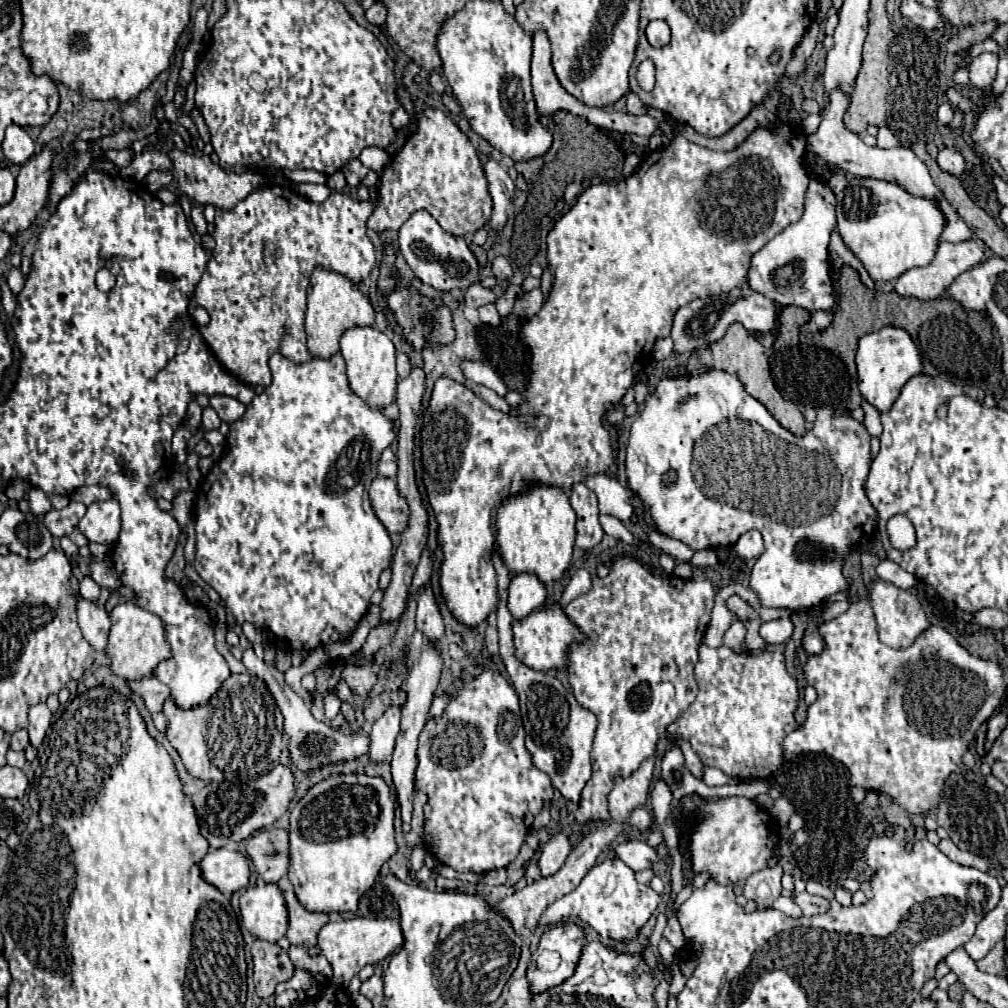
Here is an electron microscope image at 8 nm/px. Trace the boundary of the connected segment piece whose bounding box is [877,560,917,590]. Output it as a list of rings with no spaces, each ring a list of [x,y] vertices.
[[[881,560],[881,564],[877,566],[877,576],[885,582],[891,582],[899,588],[913,588],[917,584],[917,578],[909,572],[905,572],[899,564],[891,562],[891,560]]]

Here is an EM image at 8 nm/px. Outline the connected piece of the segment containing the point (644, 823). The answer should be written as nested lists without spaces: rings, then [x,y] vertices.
[[[635,808],[633,812],[631,812],[631,818],[629,818],[629,824],[633,826],[633,828],[637,828],[637,830],[649,830],[651,828],[651,814],[649,814],[649,810],[645,810],[645,808]]]

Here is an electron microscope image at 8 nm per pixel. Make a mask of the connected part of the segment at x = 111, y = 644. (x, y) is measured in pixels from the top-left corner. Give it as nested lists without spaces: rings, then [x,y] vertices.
[[[123,602],[117,604],[111,614],[111,630],[109,630],[109,640],[107,640],[107,658],[109,658],[109,668],[113,674],[125,680],[141,680],[143,676],[153,674],[155,666],[171,656],[169,644],[165,640],[165,626],[159,616],[139,608],[133,602]]]

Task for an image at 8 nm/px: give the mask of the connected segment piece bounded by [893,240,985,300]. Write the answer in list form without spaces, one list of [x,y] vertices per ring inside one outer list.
[[[967,240],[967,242],[959,242],[959,244],[951,244],[951,242],[943,242],[937,246],[935,258],[933,262],[929,262],[927,266],[921,268],[911,268],[909,272],[903,272],[899,276],[899,280],[895,280],[893,288],[895,292],[899,292],[901,296],[915,296],[919,300],[933,300],[939,294],[945,294],[947,286],[965,270],[973,268],[975,264],[979,264],[983,260],[983,244],[977,240]]]

